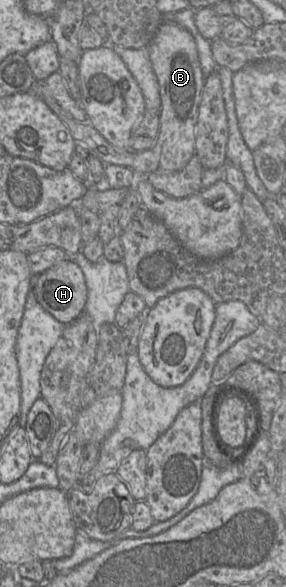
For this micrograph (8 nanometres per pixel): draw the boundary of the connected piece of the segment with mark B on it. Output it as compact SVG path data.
M170 21L162 22L148 48L152 67L158 80L162 104L158 140L149 150L115 149L89 121L79 122L65 111L55 100L44 81L35 81L29 90L41 98L60 118L70 130L75 141L86 145L104 164L125 166L132 169L137 175L145 176L155 171L180 171L196 154L196 125L205 84L195 39L183 27Z

